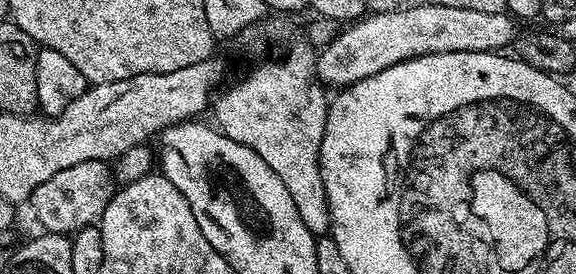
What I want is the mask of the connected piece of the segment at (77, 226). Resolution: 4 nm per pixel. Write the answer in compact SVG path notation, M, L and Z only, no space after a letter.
M83 160L83 164L71 164L63 172L55 172L51 180L43 180L29 199L33 214L42 231L50 234L72 236L84 226L94 225L107 208L115 193L115 174L109 162Z

